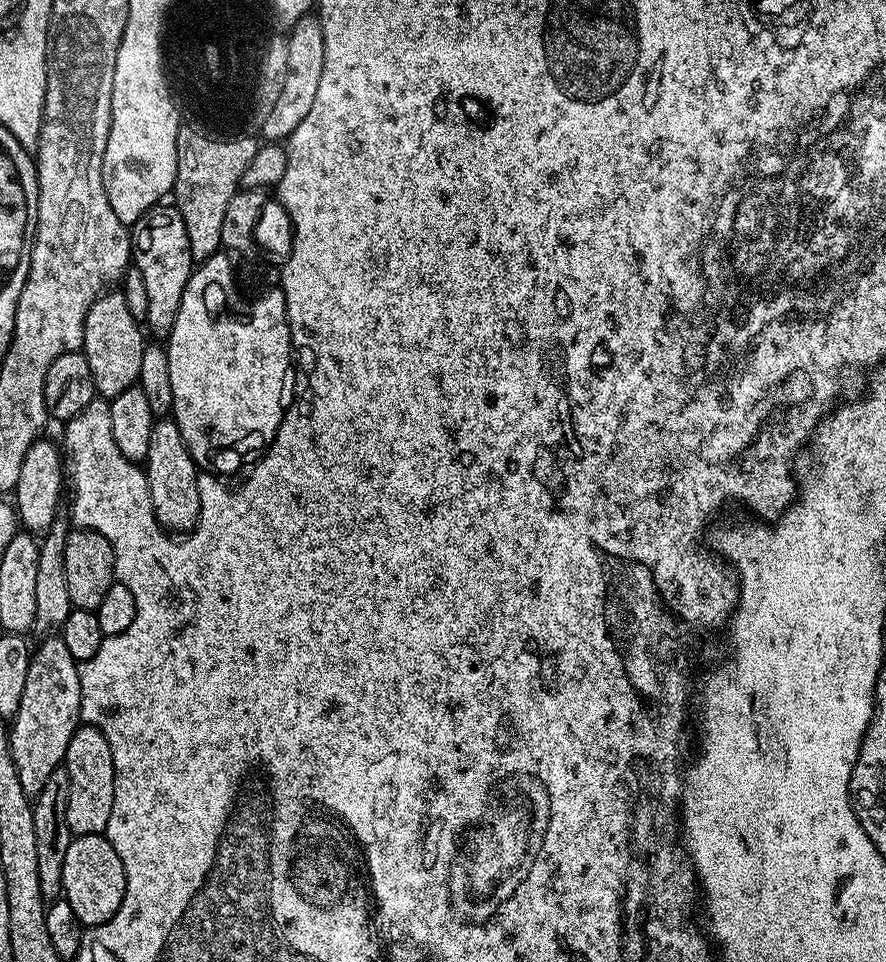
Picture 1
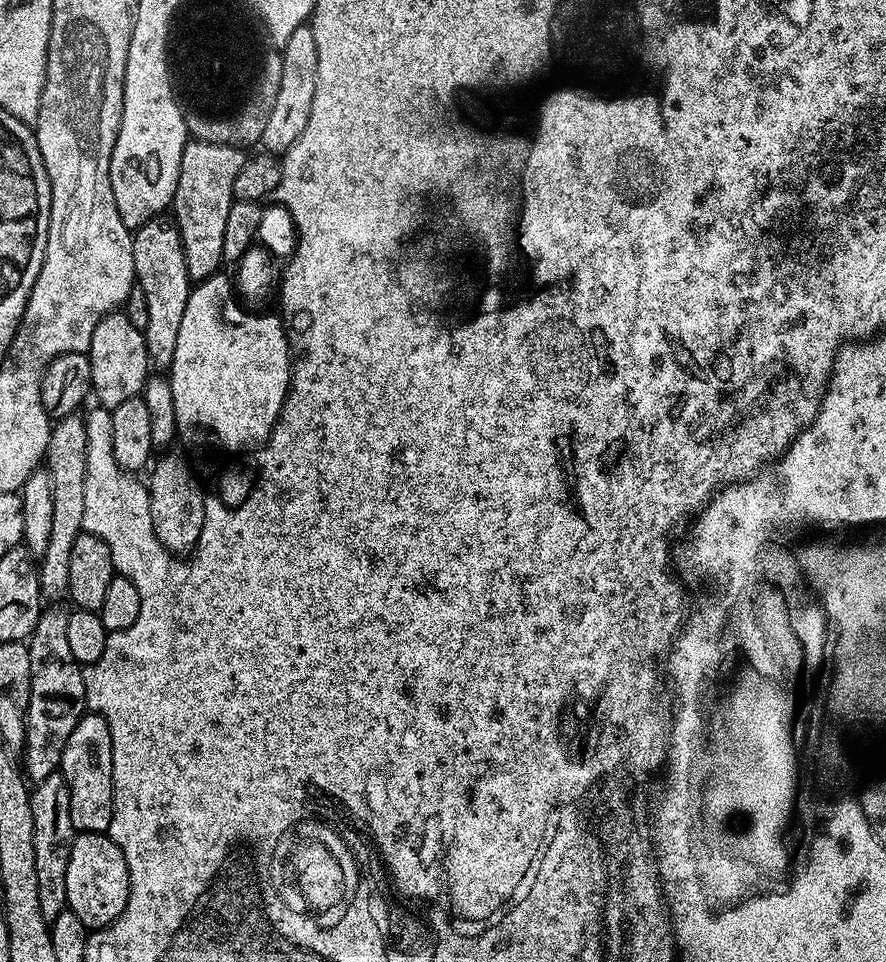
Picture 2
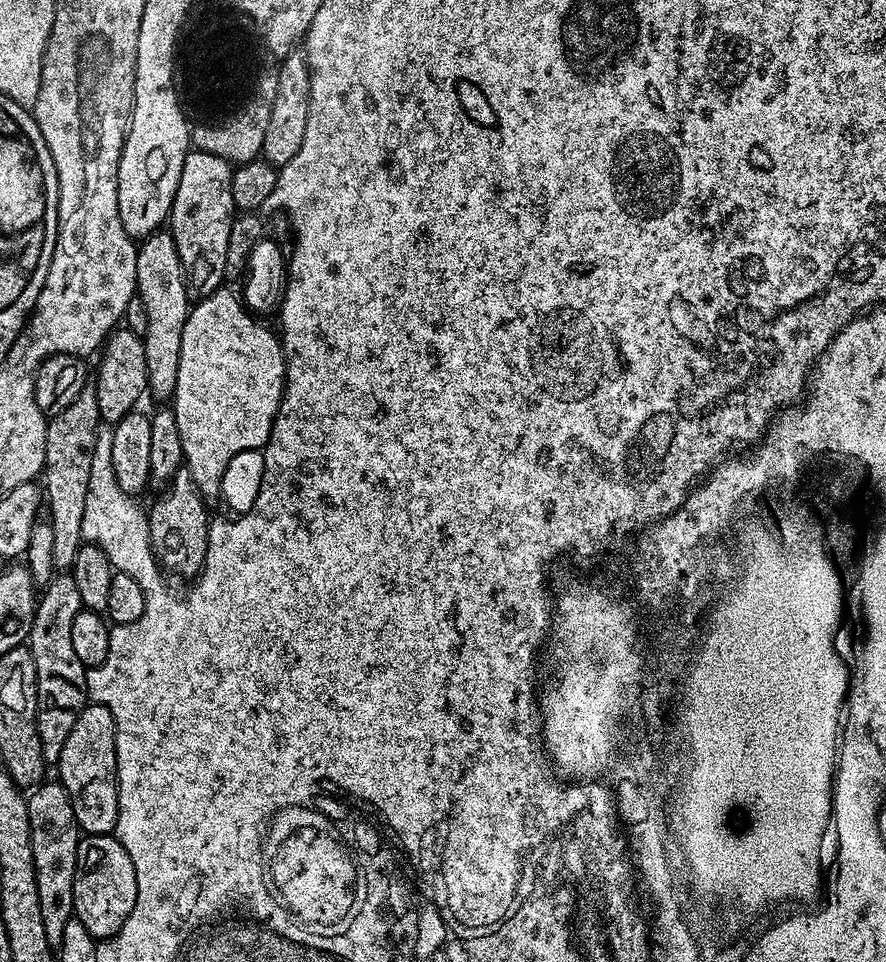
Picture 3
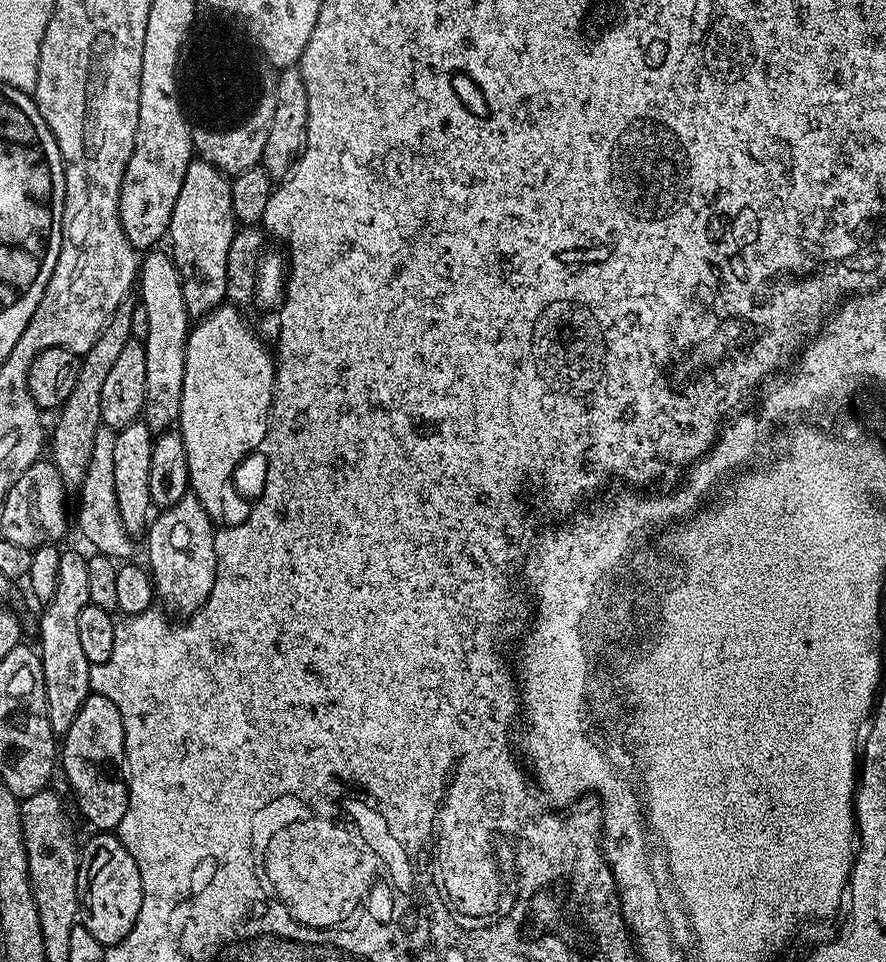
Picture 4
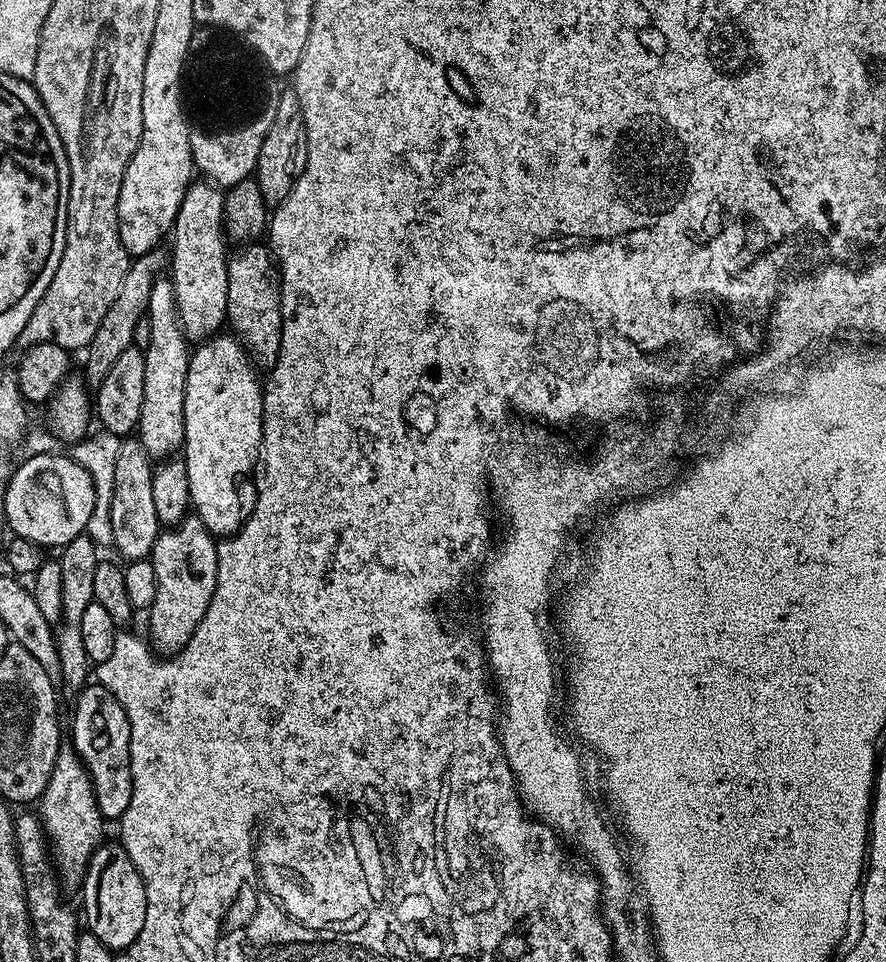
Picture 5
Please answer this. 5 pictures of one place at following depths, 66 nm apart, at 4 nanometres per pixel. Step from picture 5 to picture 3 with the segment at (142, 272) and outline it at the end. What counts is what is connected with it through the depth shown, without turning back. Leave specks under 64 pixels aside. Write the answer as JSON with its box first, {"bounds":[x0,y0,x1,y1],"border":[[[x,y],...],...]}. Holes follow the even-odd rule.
{"bounds":[42,382,101,570],"border":[[[92,382],[85,384],[82,394],[78,394],[78,398],[74,398],[74,402],[70,402],[70,406],[66,406],[66,410],[62,410],[62,414],[51,417],[48,421],[42,488],[46,493],[46,512],[52,515],[50,523],[54,530],[54,562],[57,569],[60,570],[71,569],[84,540],[84,517],[82,513],[86,510],[86,486],[90,486],[90,466],[94,466],[96,432],[100,429],[101,423],[96,385]]]}

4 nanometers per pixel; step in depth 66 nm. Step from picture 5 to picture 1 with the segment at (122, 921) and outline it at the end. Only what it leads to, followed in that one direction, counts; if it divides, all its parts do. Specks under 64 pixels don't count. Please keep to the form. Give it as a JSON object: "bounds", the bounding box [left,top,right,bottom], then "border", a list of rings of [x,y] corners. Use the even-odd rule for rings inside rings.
{"bounds":[59,835,126,926],"border":[[[107,835],[76,836],[70,843],[66,854],[59,865],[60,882],[63,899],[67,900],[70,910],[74,910],[76,919],[84,926],[105,924],[122,906],[122,898],[126,890],[126,874],[124,863],[108,841]]]}

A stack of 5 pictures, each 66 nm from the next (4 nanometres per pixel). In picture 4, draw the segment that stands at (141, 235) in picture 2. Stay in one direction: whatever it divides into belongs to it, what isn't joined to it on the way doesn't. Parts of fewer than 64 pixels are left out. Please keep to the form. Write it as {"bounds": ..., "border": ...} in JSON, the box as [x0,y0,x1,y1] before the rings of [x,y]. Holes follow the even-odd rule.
{"bounds":[138,250,190,434],"border":[[[152,250],[138,264],[139,303],[146,310],[150,334],[142,341],[146,350],[146,398],[142,419],[153,434],[169,431],[179,421],[182,410],[182,378],[186,374],[186,346],[190,317],[182,294],[180,272],[167,251]]]}

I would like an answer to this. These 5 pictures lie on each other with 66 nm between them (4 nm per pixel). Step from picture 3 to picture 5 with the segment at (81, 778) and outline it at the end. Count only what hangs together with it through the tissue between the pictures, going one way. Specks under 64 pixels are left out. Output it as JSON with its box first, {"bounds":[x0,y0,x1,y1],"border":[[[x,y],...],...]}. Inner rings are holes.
{"bounds":[71,682,132,822],"border":[[[99,682],[85,683],[79,689],[76,700],[76,713],[72,716],[72,740],[71,747],[76,749],[80,759],[84,761],[88,769],[88,778],[92,781],[92,789],[96,795],[96,805],[104,816],[105,821],[116,822],[122,814],[126,814],[126,806],[132,804],[132,718],[126,714],[122,702],[106,690]]]}

